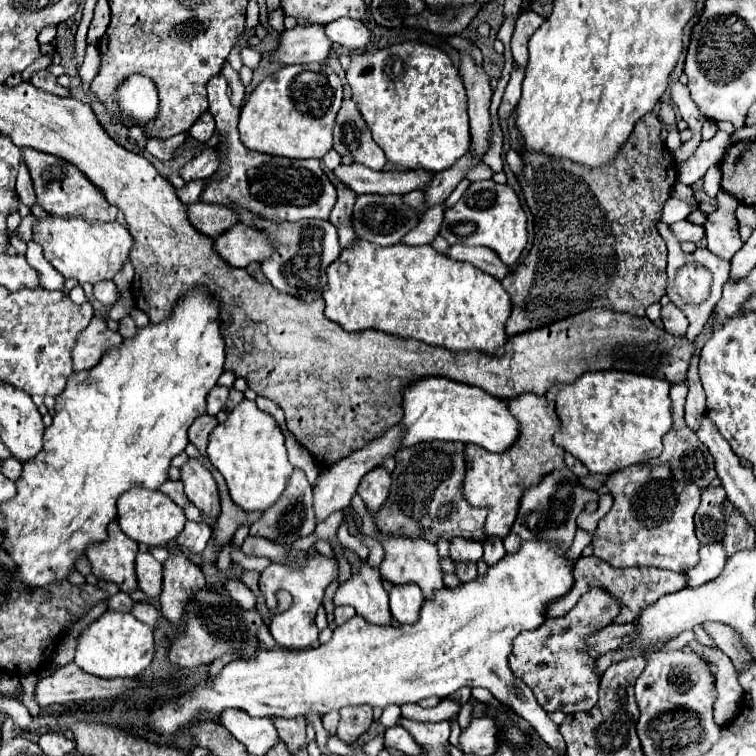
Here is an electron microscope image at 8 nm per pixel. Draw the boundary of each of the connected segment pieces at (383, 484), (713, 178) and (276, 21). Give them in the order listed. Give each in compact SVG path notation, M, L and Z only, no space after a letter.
M376 467L370 473L366 473L358 487L358 495L362 497L362 501L370 513L380 511L380 507L388 499L388 491L390 491L390 475L382 467Z
M708 171L704 175L704 191L708 193L708 197L714 197L720 191L720 175L718 175L718 171Z
M279 7L275 10L268 11L269 25L280 34L285 31L283 20L284 15L282 8Z

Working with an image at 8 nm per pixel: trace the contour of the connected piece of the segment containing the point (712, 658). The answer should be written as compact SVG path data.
M690 641L688 647L692 651L698 651L704 659L708 659L716 667L718 697L714 701L714 721L718 725L728 725L738 715L744 697L744 689L738 683L738 673L732 661L720 649L704 647L698 641Z

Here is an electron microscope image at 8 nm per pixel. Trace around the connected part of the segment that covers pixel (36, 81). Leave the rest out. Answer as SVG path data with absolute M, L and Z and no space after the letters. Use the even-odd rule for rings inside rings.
M48 69L36 71L36 73L32 75L30 83L32 83L34 87L38 87L38 89L46 91L46 93L54 93L54 95L62 95L62 97L68 97L68 95L70 95L66 87L60 87L60 85L56 83L56 77L54 77L54 75L50 75L50 73L48 73Z

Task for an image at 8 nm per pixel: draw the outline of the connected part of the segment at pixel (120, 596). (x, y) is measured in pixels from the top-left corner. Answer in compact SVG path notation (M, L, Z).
M116 593L110 599L106 599L106 607L112 611L122 611L122 613L130 613L132 611L132 597L128 593Z

